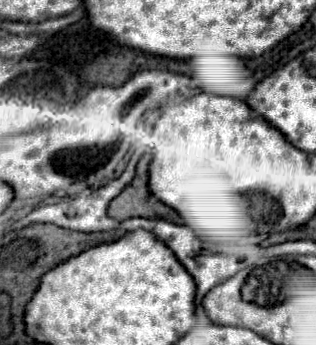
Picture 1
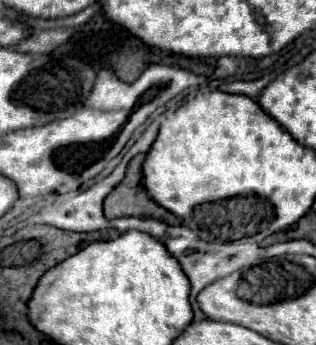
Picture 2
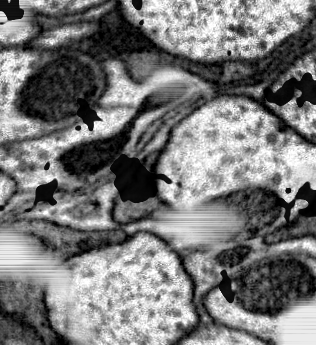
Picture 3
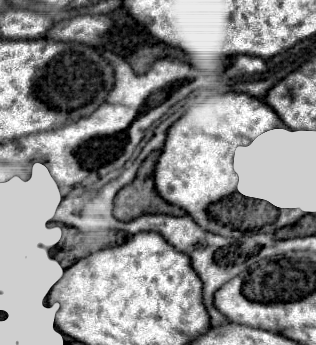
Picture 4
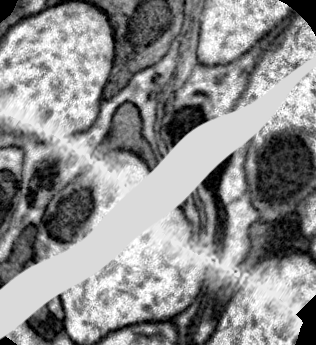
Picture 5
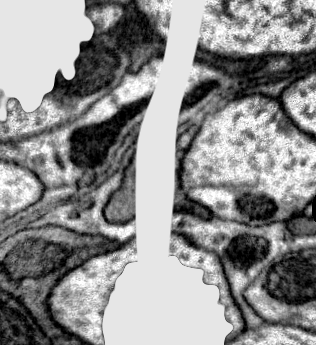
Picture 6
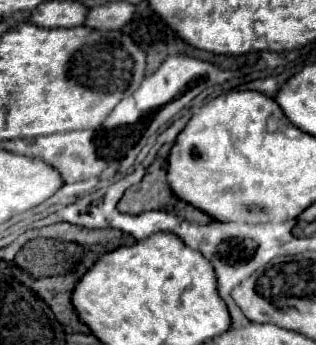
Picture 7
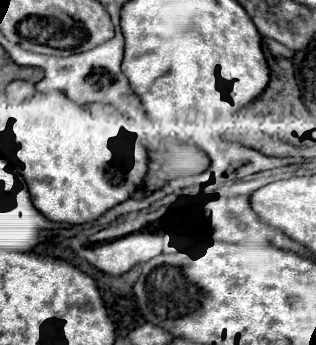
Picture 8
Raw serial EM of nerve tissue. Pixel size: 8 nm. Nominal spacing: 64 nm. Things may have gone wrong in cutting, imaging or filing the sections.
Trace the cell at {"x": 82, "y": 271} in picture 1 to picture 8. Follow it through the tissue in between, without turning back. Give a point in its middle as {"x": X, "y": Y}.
{"x": 189, "y": 42}

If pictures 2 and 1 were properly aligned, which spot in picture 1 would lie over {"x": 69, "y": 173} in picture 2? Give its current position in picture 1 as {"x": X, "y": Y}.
{"x": 79, "y": 175}

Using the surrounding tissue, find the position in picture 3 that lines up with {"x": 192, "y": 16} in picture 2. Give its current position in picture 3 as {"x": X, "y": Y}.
{"x": 191, "y": 26}

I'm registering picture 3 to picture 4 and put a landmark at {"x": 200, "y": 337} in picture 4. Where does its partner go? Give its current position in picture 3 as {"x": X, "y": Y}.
{"x": 197, "y": 336}

